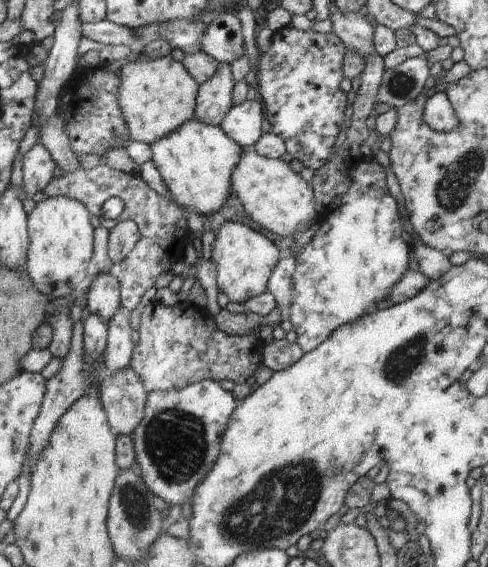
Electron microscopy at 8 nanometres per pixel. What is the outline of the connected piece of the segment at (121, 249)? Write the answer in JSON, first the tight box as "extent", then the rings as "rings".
{"extent":[108,220,139,264],"rings":[[[132,220],[120,221],[109,231],[108,257],[114,264],[129,259],[138,247],[139,239],[139,229]]]}

